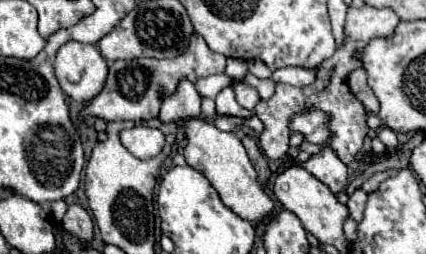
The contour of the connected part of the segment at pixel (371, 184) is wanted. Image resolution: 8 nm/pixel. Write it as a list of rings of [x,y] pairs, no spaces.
[[[386,170],[386,172],[376,172],[372,178],[368,178],[366,182],[364,182],[364,186],[362,186],[362,190],[364,192],[368,192],[368,190],[376,190],[386,178],[390,178],[390,176],[394,176],[396,174],[396,170]]]

